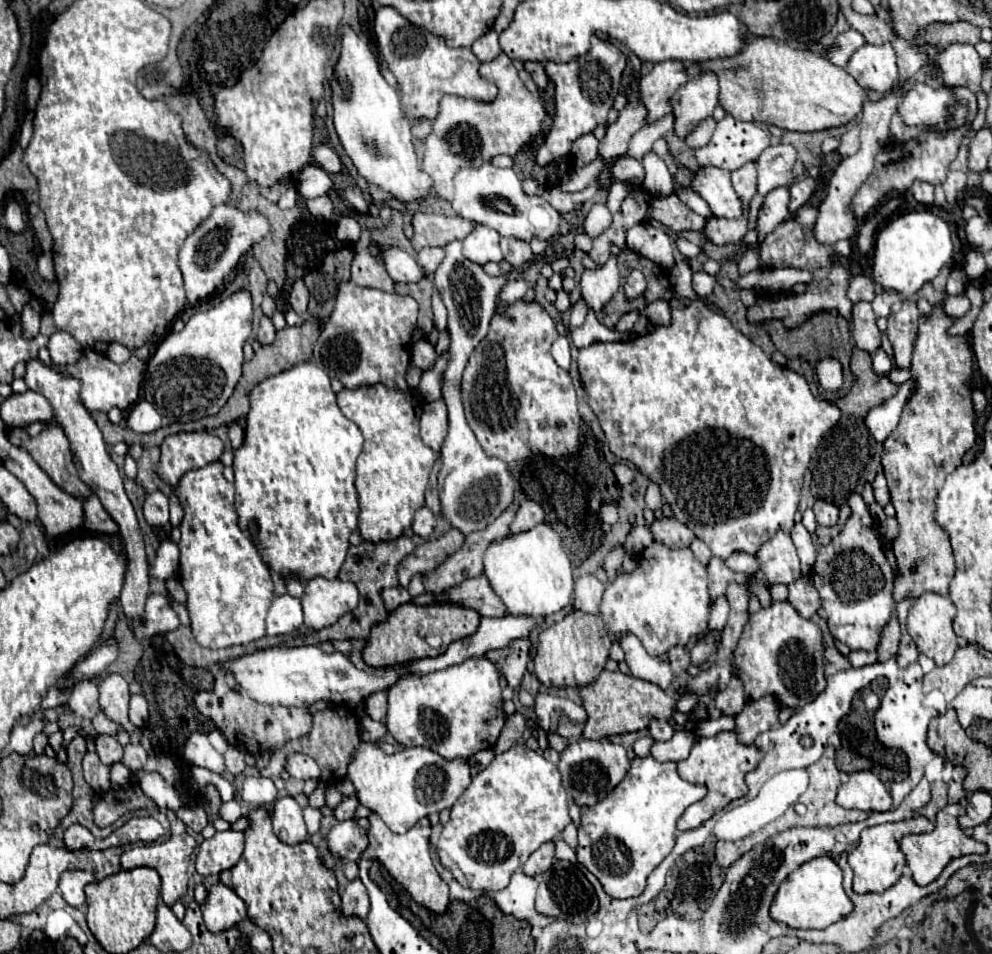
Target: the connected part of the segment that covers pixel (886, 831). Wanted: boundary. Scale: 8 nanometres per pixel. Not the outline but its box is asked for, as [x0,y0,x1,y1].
[849,816,933,894]

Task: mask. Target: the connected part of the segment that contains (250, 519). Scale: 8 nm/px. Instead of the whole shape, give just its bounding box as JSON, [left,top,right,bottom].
[233,362,363,598]

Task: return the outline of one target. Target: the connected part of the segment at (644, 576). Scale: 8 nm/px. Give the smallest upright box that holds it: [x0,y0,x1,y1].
[599,542,713,656]

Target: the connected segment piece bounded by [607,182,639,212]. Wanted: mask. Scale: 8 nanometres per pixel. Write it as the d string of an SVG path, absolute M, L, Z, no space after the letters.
M615 182L609 190L609 198L607 198L607 208L611 212L619 212L623 200L631 194L631 190L639 190L639 186L629 184L629 182Z

